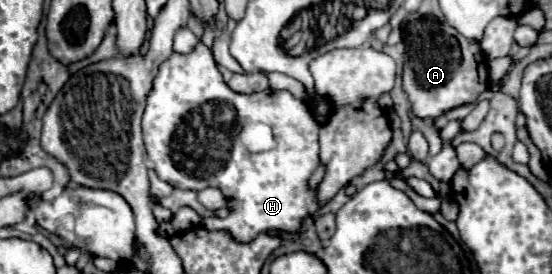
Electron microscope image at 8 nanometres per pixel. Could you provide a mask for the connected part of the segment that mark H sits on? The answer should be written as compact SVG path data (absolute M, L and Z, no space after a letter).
M198 42L192 52L172 52L172 56L162 62L152 90L146 96L146 110L142 116L144 144L148 158L154 162L156 174L180 190L198 192L202 188L218 188L224 194L230 212L226 218L216 218L212 222L202 220L202 226L208 230L224 230L242 244L268 230L290 234L298 232L302 220L314 216L322 208L322 204L318 204L316 190L308 186L308 178L320 164L318 130L320 126L308 104L286 90L258 94L232 92L222 80L210 48L202 42Z

